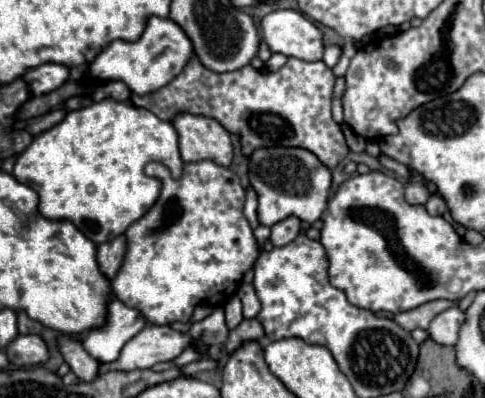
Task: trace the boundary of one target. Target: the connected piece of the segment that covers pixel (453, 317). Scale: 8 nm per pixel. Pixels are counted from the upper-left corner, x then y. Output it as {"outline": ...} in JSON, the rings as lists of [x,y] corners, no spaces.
{"outline":[[[457,306],[439,312],[427,328],[431,340],[435,340],[437,344],[445,344],[445,346],[457,344],[457,334],[463,324],[463,316],[465,312],[461,312]]]}

